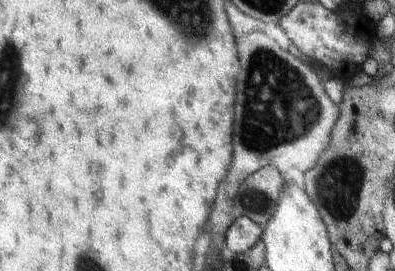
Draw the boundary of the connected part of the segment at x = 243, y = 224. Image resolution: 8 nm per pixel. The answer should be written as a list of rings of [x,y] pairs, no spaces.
[[[238,214],[225,234],[228,255],[245,254],[247,250],[251,250],[261,238],[262,227],[247,216]]]

